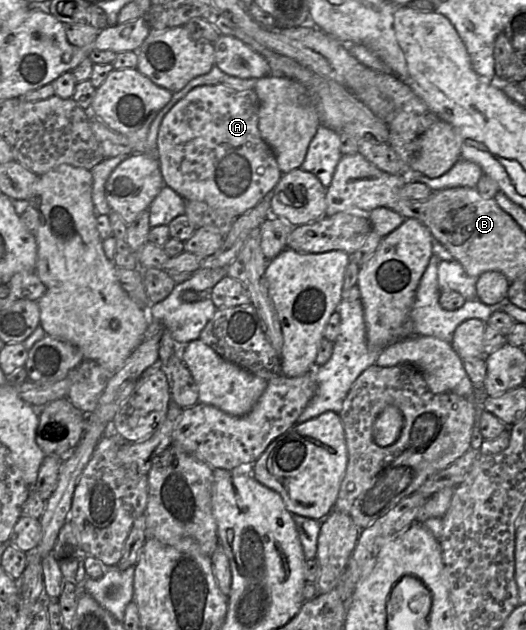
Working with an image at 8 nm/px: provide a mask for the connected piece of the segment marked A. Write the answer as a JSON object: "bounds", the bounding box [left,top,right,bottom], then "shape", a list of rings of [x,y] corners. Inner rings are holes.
{"bounds":[156,84,283,216],"shape":[[[222,84],[192,89],[164,116],[159,128],[156,157],[165,185],[184,200],[233,210],[238,216],[255,207],[267,193],[272,193],[283,175],[272,149],[260,135],[258,111],[259,101],[254,89],[237,90]]]}

